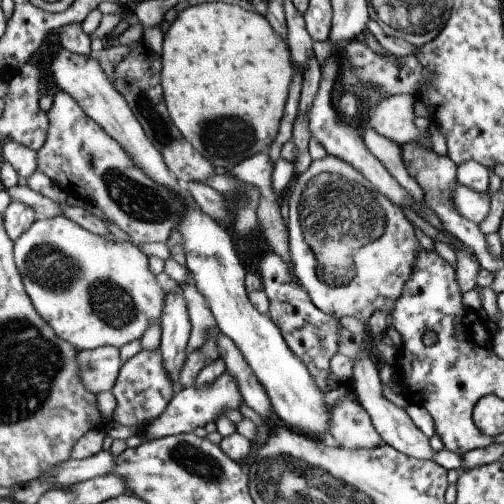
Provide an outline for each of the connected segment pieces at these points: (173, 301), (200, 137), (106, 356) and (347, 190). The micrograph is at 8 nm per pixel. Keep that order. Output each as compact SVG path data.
M183 289L175 290L165 296L163 308L161 354L165 368L175 384L175 394L179 394L185 386L181 384L181 372L187 358L187 348L192 332L191 317Z
M200 2L183 6L163 36L164 97L170 116L183 136L215 167L227 170L259 152L269 151L286 115L295 66L288 40L275 32L268 18L239 5Z
M111 345L79 351L77 360L81 368L81 380L94 395L112 390L118 383L124 365L121 350Z
M325 154L321 159L311 161L307 170L299 176L288 216L289 248L295 274L315 308L337 320L348 316L364 325L375 312L388 315L393 312L395 300L401 296L403 284L407 282L413 262L421 250L414 228L401 208L381 196L373 184L347 162Z

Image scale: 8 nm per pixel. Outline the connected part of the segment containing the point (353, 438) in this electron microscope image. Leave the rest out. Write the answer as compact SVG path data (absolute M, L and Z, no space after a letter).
M339 400L329 412L327 434L347 450L373 450L382 444L369 415L356 400Z

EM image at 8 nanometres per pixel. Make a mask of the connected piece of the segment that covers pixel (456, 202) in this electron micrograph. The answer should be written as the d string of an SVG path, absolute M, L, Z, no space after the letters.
M455 184L451 192L451 204L459 216L479 224L489 212L489 193L473 192L461 184Z

